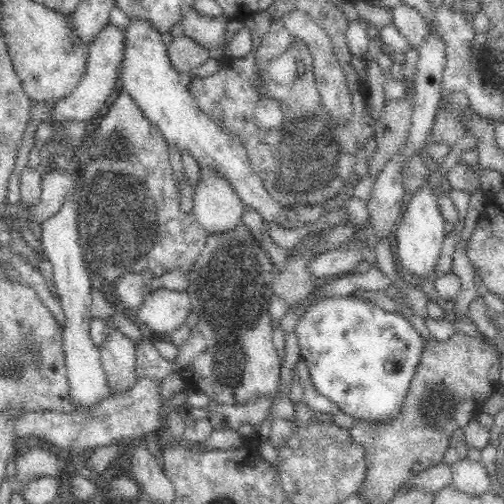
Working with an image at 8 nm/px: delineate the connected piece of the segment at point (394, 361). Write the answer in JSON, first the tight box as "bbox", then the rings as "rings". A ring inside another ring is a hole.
{"bbox":[294,294,425,424],"rings":[[[342,294],[338,298],[318,298],[304,314],[298,316],[294,328],[300,348],[302,369],[306,371],[316,391],[334,402],[342,413],[356,420],[384,424],[400,414],[406,394],[420,362],[425,340],[400,313],[388,312],[363,298]]]}

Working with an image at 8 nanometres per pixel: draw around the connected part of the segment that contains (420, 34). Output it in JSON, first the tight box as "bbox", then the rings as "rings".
{"bbox":[391,4,427,50],"rings":[[[398,4],[391,10],[392,24],[406,37],[410,47],[420,50],[427,35],[424,17],[412,6]]]}

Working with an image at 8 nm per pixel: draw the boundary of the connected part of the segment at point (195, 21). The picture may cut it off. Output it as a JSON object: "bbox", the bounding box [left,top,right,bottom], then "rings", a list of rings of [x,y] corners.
{"bbox":[179,8,227,51],"rings":[[[193,8],[184,14],[179,28],[183,28],[183,35],[196,41],[196,44],[202,45],[207,51],[212,48],[224,48],[224,40],[226,40],[226,24],[227,18],[222,14],[217,17],[200,16]]]}

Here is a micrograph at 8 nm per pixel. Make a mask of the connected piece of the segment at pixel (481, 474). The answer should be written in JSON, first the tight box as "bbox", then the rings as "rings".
{"bbox":[451,459,490,495],"rings":[[[464,459],[452,464],[451,485],[462,492],[474,495],[490,490],[490,480],[481,462]]]}

